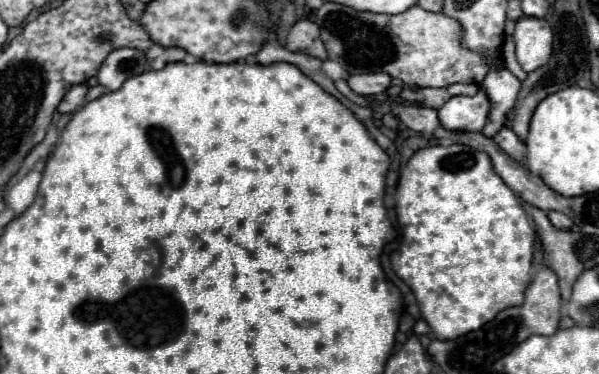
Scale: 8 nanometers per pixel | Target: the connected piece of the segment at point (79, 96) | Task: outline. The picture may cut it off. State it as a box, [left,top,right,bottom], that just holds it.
[58,83,88,113]

